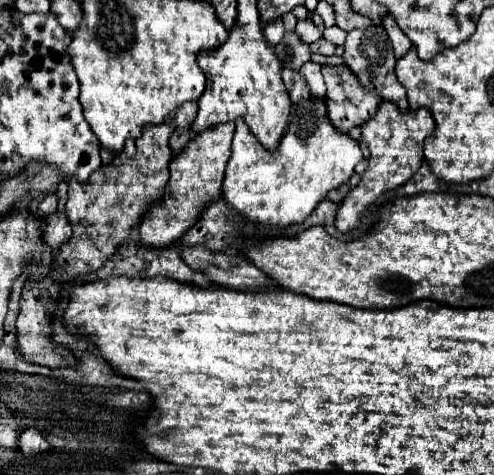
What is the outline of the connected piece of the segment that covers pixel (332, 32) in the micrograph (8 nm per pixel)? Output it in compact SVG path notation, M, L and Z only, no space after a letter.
M337 26L325 28L325 40L333 42L333 44L337 44L337 46L343 46L343 42L345 42L345 32L343 32L341 28L337 28Z

